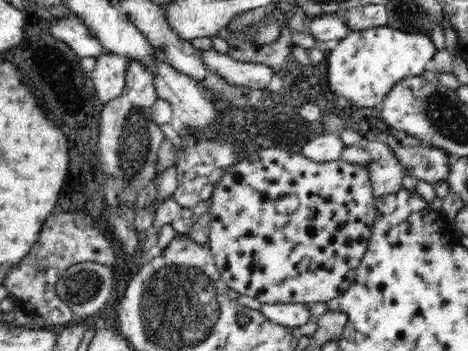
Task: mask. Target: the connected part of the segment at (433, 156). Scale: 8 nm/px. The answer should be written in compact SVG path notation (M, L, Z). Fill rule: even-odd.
M399 138L388 139L387 145L394 151L410 177L430 184L447 182L451 172L451 157L440 148L400 148Z

